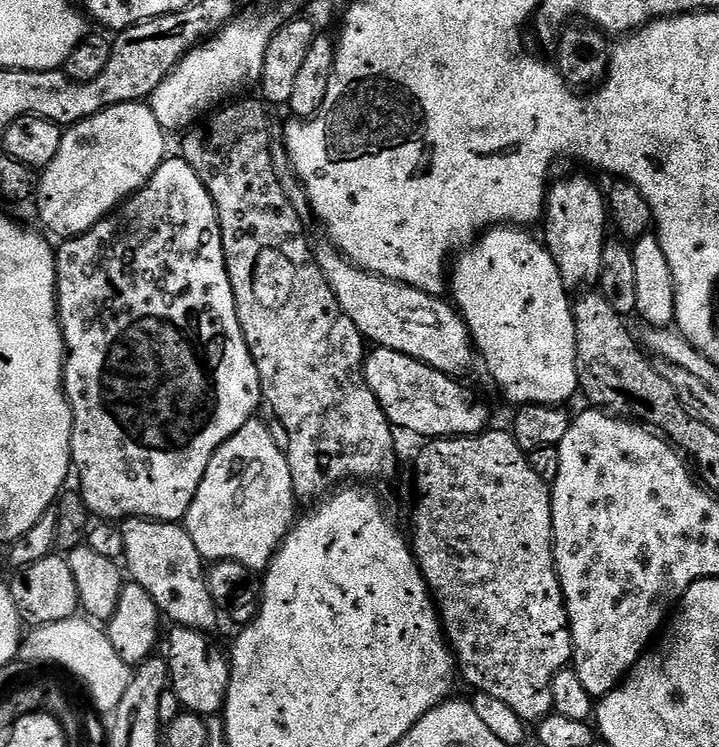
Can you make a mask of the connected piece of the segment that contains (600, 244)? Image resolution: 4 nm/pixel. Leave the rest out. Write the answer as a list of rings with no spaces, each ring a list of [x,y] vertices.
[[[568,176],[551,185],[546,192],[542,217],[543,243],[558,266],[558,274],[569,290],[599,285],[602,274],[602,250],[606,243],[604,231],[610,228],[610,209],[600,188],[588,176]]]

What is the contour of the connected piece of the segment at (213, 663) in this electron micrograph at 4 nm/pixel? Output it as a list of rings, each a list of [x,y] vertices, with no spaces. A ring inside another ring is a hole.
[[[179,626],[171,630],[173,632],[169,636],[167,633],[166,636],[166,644],[168,640],[168,653],[166,653],[168,682],[170,691],[178,698],[181,709],[205,718],[212,718],[223,713],[232,673],[229,657],[225,653],[223,656],[219,646],[211,644],[208,641],[211,639],[203,632]]]

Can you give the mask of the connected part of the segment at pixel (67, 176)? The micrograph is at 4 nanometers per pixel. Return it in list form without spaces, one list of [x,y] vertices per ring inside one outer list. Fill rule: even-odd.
[[[144,102],[115,104],[88,120],[71,125],[64,132],[62,146],[58,146],[54,162],[43,169],[40,178],[40,191],[36,193],[34,207],[40,211],[41,222],[59,238],[81,236],[90,230],[99,220],[116,211],[156,173],[160,163],[166,159],[164,139],[164,129],[158,126],[158,118],[154,118],[151,107]]]

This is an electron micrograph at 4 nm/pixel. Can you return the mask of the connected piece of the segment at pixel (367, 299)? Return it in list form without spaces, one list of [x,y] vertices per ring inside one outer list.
[[[324,240],[322,242],[323,243],[321,245],[318,244],[314,250],[319,268],[322,270],[323,276],[327,280],[327,284],[330,286],[331,290],[334,291],[334,298],[338,298],[338,306],[342,311],[344,311],[346,318],[350,318],[350,322],[354,322],[354,326],[358,326],[358,330],[364,335],[364,339],[369,345],[389,348],[390,350],[398,350],[398,354],[406,354],[410,358],[414,358],[418,362],[422,362],[426,366],[430,366],[434,370],[446,373],[447,376],[451,376],[453,378],[463,377],[463,372],[466,371],[472,364],[472,356],[474,360],[472,335],[468,333],[468,327],[466,326],[463,316],[460,315],[459,311],[457,311],[457,309],[453,307],[447,299],[438,296],[431,296],[429,292],[419,292],[416,288],[411,288],[408,284],[400,284],[397,280],[387,280],[384,276],[376,276],[373,272],[366,272],[362,268],[357,268],[347,256],[344,256],[341,252],[337,251],[337,249],[333,247],[329,241]]]

